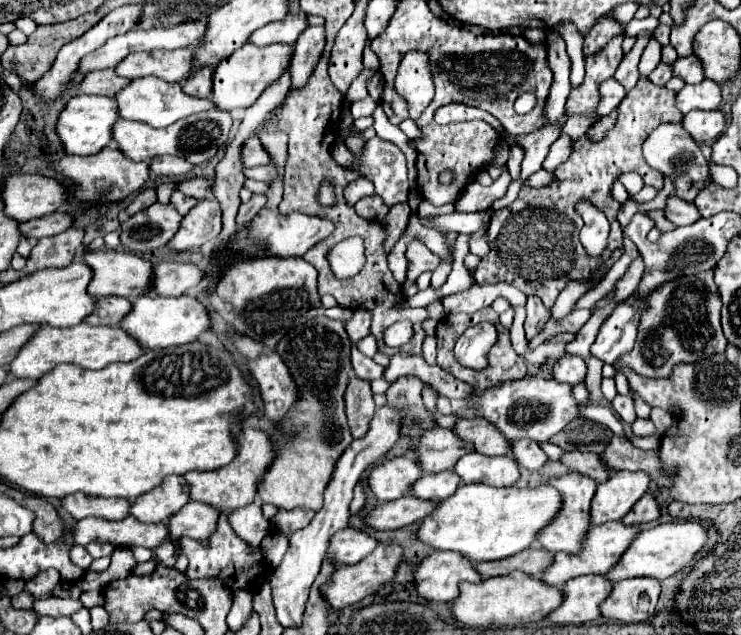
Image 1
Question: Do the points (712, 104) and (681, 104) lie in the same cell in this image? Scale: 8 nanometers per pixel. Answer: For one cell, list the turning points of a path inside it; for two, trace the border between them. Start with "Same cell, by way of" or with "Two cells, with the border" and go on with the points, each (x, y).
Same cell, by way of (697, 101)

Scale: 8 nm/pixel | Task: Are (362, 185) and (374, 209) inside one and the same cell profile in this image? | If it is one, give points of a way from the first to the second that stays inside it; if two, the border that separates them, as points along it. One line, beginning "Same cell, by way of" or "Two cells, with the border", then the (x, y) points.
Two cells, with the border (354, 207), (354, 205), (359, 200), (362, 200), (363, 198), (366, 198), (368, 196), (373, 196), (375, 193)

